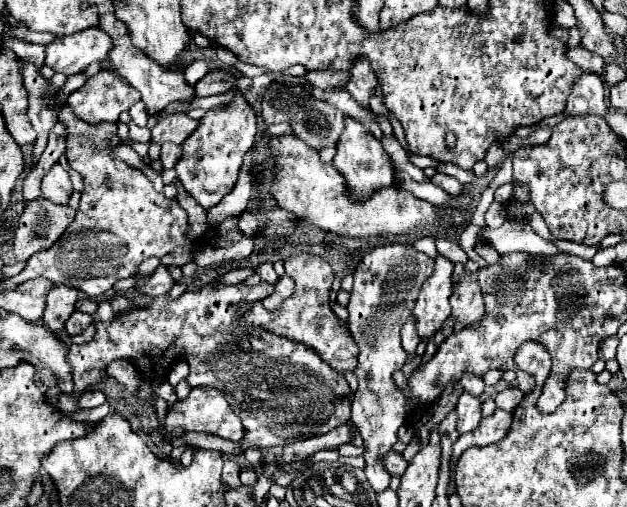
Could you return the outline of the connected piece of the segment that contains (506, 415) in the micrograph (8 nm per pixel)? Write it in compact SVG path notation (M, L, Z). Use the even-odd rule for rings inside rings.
M495 409L495 413L491 417L483 417L479 427L473 433L465 433L457 439L457 443L453 445L453 455L449 461L449 471L455 469L461 453L469 447L485 447L491 445L495 441L501 441L501 437L505 437L505 433L509 431L509 421L511 421L511 413L503 411L503 409Z

